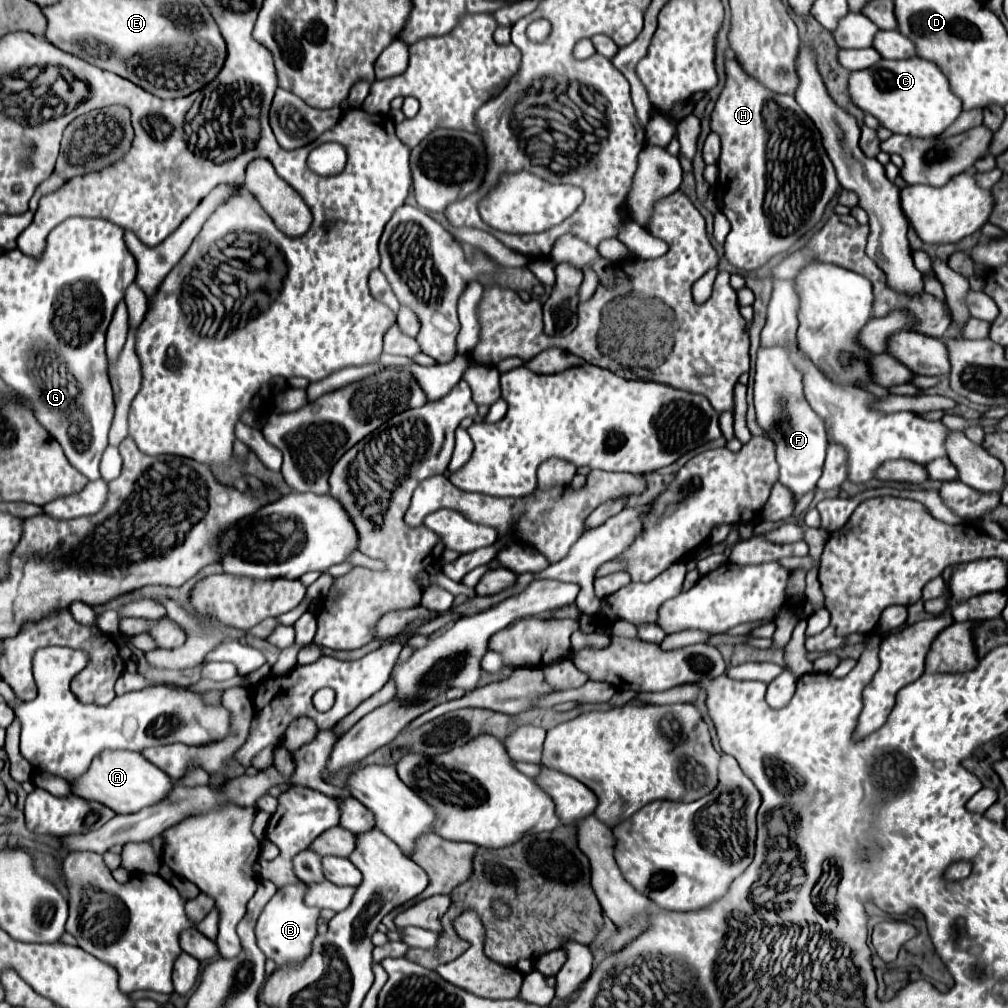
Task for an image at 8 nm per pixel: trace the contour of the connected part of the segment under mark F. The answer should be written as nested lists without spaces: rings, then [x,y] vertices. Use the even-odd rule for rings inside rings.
[[[785,346],[757,350],[755,364],[755,412],[759,426],[777,446],[779,482],[793,492],[795,502],[799,502],[809,490],[817,486],[821,478],[821,468],[827,450],[825,424],[805,402],[803,394],[803,372],[793,364],[791,350]]]

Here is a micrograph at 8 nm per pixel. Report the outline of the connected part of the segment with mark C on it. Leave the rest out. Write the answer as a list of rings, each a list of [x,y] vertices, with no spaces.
[[[919,56],[907,60],[881,60],[869,70],[851,72],[849,94],[861,110],[879,118],[885,128],[905,136],[939,136],[963,112],[963,102],[951,92],[947,76],[933,62]]]

